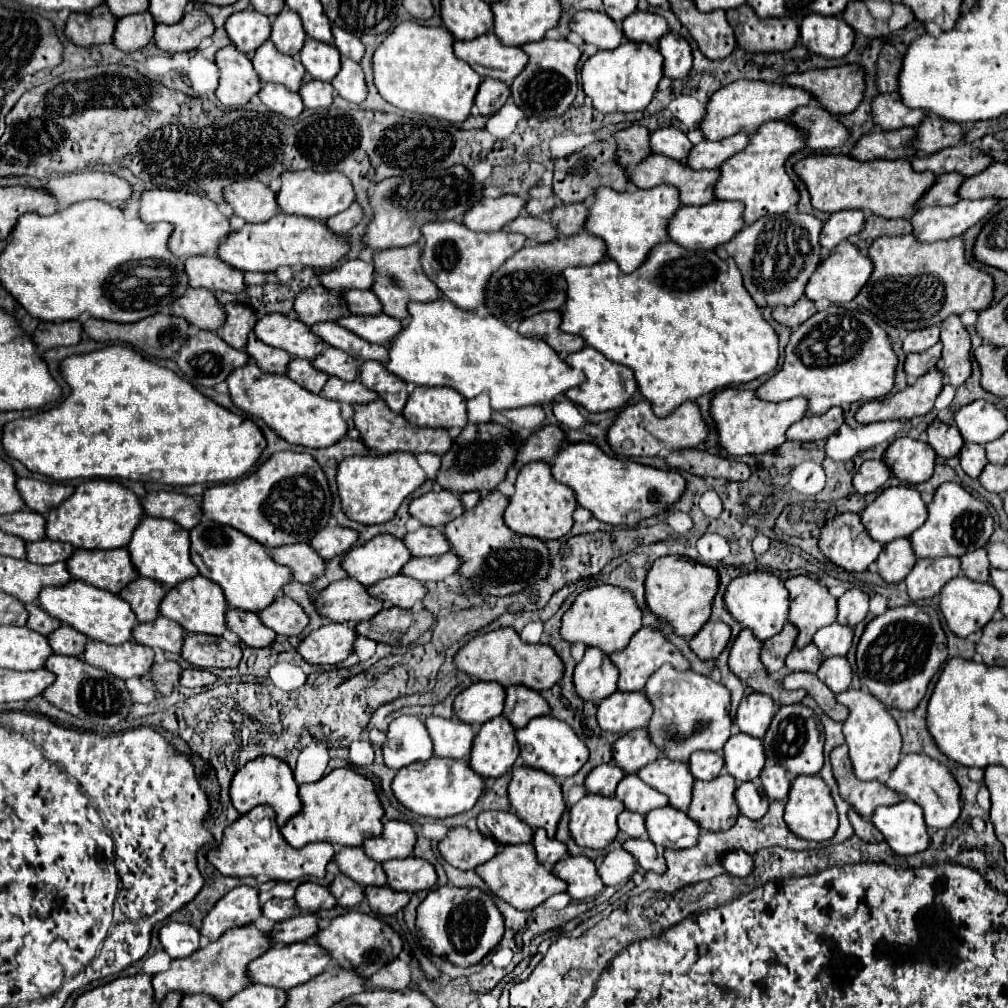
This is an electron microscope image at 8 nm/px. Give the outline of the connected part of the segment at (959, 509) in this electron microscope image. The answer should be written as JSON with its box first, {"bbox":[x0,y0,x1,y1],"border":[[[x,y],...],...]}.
{"bbox":[910,483,994,557],"border":[[[942,483],[936,493],[934,499],[928,503],[928,519],[926,523],[916,529],[910,537],[912,541],[912,551],[916,557],[962,557],[968,551],[986,547],[988,537],[994,531],[994,519],[988,511],[988,507],[972,497],[968,491],[964,491],[958,483]]]}

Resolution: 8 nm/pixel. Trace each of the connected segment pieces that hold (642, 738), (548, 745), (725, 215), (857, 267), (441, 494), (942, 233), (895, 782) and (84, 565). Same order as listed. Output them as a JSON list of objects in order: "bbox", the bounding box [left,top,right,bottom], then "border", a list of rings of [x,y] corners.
[{"bbox":[612,729,660,773],"border":[[[634,729],[612,745],[612,759],[624,773],[638,773],[638,769],[654,761],[658,755],[660,749],[648,741],[646,729]]]},{"bbox":[516,715,588,781],"border":[[[542,715],[532,719],[526,727],[516,729],[516,739],[522,745],[530,745],[532,751],[526,751],[522,747],[522,753],[516,761],[516,765],[524,765],[524,767],[532,767],[532,769],[540,769],[552,777],[556,777],[558,781],[572,777],[578,773],[578,769],[586,763],[588,759],[588,749],[586,745],[576,737],[576,733],[572,733],[572,729],[568,725],[564,725],[564,721],[556,721],[550,715]]]},{"bbox":[672,201,744,249],"border":[[[714,201],[700,207],[680,207],[680,213],[672,217],[672,241],[686,249],[716,249],[728,243],[744,229],[744,203],[742,201]]]},{"bbox":[806,241,872,303],"border":[[[842,241],[836,249],[832,249],[830,257],[824,259],[814,275],[810,277],[806,285],[806,297],[810,301],[820,301],[820,299],[830,299],[832,303],[848,303],[856,297],[856,293],[866,285],[868,277],[872,275],[872,261],[866,257],[856,245],[850,241]]]},{"bbox":[408,489,464,527],"border":[[[440,489],[412,499],[408,511],[412,517],[420,519],[422,525],[444,527],[464,513],[464,505],[460,501],[460,495],[448,489]]]},{"bbox":[912,197,998,243],"border":[[[996,197],[988,199],[960,199],[952,207],[926,207],[912,217],[914,235],[920,241],[932,243],[940,239],[952,239],[964,235],[972,225],[982,221],[998,203]]]},{"bbox":[886,753,960,831],"border":[[[918,753],[906,755],[890,773],[886,787],[900,793],[902,797],[908,797],[914,803],[918,803],[924,811],[926,827],[930,831],[948,829],[960,817],[960,787],[958,787],[956,779],[944,765],[930,759],[928,755],[918,755]]]},{"bbox":[66,549,138,593],"border":[[[76,549],[74,555],[66,561],[68,571],[74,579],[92,583],[94,587],[120,593],[128,583],[138,579],[136,567],[128,557],[128,549],[110,549],[110,551],[86,551]]]}]

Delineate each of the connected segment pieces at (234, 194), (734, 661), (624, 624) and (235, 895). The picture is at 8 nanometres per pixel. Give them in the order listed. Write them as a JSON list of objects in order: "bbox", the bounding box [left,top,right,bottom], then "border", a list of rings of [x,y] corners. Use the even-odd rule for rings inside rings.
[{"bbox":[224,179,280,223],"border":[[[258,179],[236,181],[224,189],[224,199],[234,207],[234,213],[250,223],[264,223],[278,215],[280,207],[276,193]]]},{"bbox":[728,629,806,705],"border":[[[742,629],[730,649],[730,659],[728,659],[730,671],[740,681],[750,685],[756,693],[764,693],[772,697],[776,705],[800,703],[806,697],[804,689],[786,691],[778,681],[774,681],[760,663],[760,647],[762,647],[762,641],[756,641],[750,629]]]},{"bbox":[560,585,642,655],"border":[[[600,585],[588,591],[582,591],[572,607],[562,617],[560,635],[566,643],[584,643],[596,647],[606,655],[622,651],[628,645],[630,637],[642,627],[642,611],[638,609],[630,591],[624,591],[614,585]]]},{"bbox":[200,887,262,941],"border":[[[236,887],[226,893],[202,919],[200,935],[216,941],[226,929],[250,925],[262,915],[258,901],[258,889],[254,887]]]}]

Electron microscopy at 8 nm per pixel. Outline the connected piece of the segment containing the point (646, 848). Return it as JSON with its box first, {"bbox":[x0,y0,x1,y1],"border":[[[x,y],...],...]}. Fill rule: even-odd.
{"bbox":[622,837,666,875],"border":[[[642,837],[642,839],[626,839],[622,843],[622,849],[626,849],[630,855],[634,855],[634,859],[638,861],[638,865],[644,871],[652,871],[652,873],[660,873],[660,875],[666,873],[664,857],[656,851],[652,841],[648,841],[646,837]]]}

